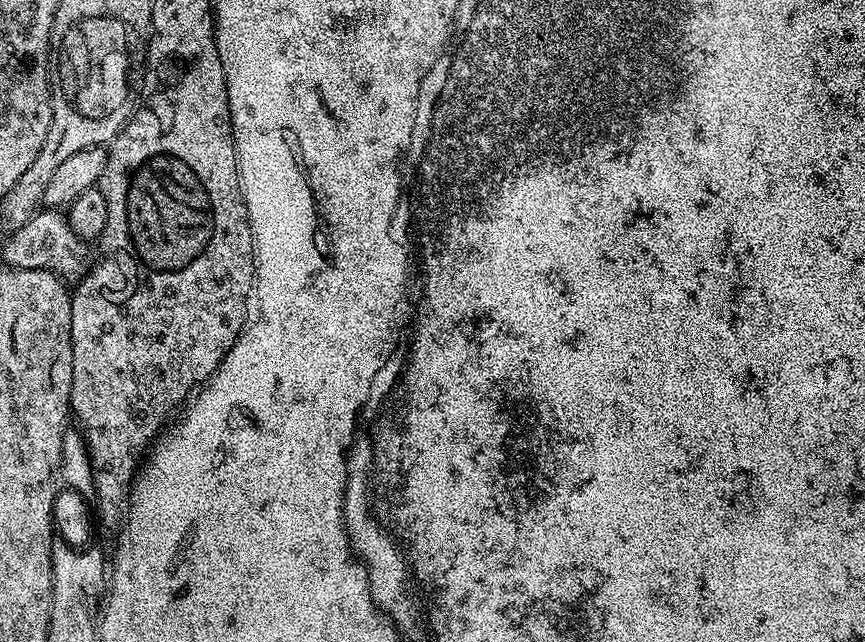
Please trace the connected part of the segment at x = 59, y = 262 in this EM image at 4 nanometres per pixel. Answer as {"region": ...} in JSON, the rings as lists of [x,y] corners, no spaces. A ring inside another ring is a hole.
{"region":[[[37,210],[4,244],[3,263],[9,268],[47,268],[65,282],[79,281],[89,271],[89,245],[74,234],[68,217],[60,210]]]}

